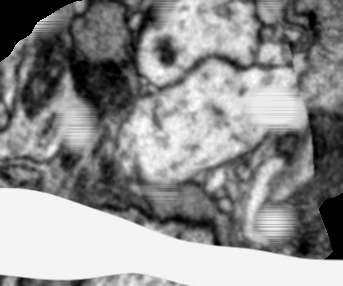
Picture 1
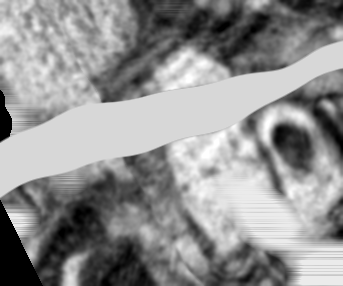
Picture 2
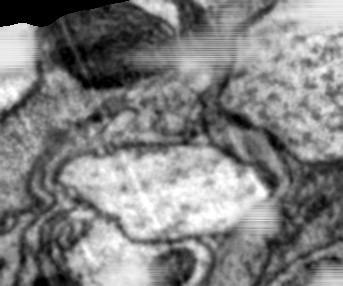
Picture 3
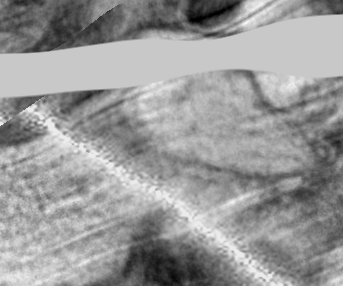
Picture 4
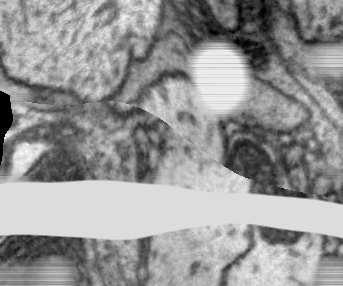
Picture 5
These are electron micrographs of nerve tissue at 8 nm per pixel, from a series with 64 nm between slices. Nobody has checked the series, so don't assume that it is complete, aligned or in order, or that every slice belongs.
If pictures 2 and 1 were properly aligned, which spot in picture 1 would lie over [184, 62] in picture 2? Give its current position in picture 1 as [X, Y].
[145, 138]

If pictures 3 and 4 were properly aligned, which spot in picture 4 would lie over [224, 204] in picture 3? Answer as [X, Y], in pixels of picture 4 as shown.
[148, 94]

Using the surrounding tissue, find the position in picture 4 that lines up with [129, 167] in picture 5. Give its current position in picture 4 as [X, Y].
[205, 194]

